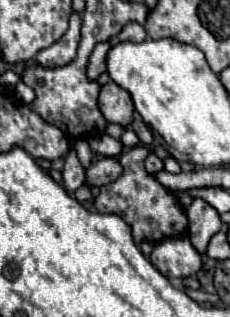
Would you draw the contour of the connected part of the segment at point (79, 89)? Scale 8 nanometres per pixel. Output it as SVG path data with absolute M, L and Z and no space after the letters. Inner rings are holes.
M29 61L21 73L25 85L35 91L35 101L29 105L45 123L59 127L71 141L85 139L95 133L103 133L109 125L97 107L99 83L87 77L87 65L63 65L63 67L41 67L35 61ZM43 79L43 85L37 81Z

